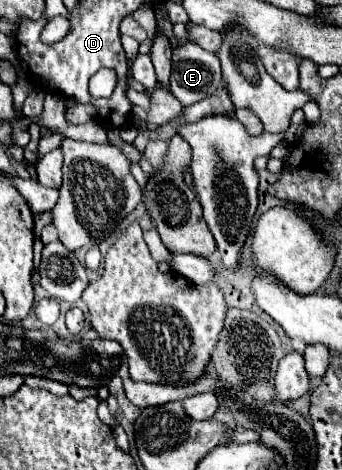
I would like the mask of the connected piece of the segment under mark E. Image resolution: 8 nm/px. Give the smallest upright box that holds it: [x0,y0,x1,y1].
[170,42,222,106]

